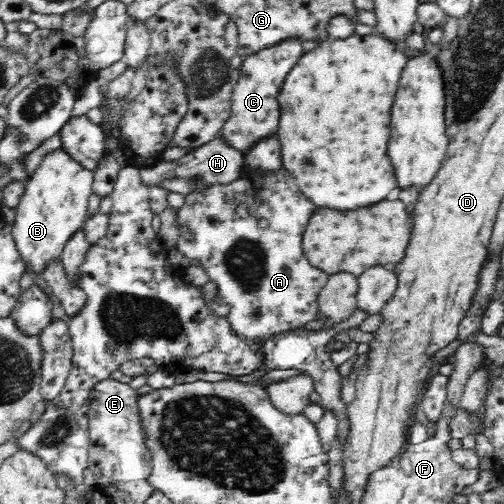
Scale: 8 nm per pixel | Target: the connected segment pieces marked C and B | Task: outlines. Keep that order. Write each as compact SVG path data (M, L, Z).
M284 38L270 46L258 50L256 54L250 54L244 58L241 73L235 86L232 97L232 112L228 121L221 128L220 135L234 148L246 152L256 140L274 134L278 130L278 92L282 88L285 76L296 66L296 63L304 54L302 38Z
M64 147L47 153L40 160L40 165L25 184L25 192L16 206L16 218L11 228L12 237L26 265L20 282L22 290L34 284L33 273L40 273L48 260L61 257L68 240L80 226L85 225L93 182L94 172L86 169Z

